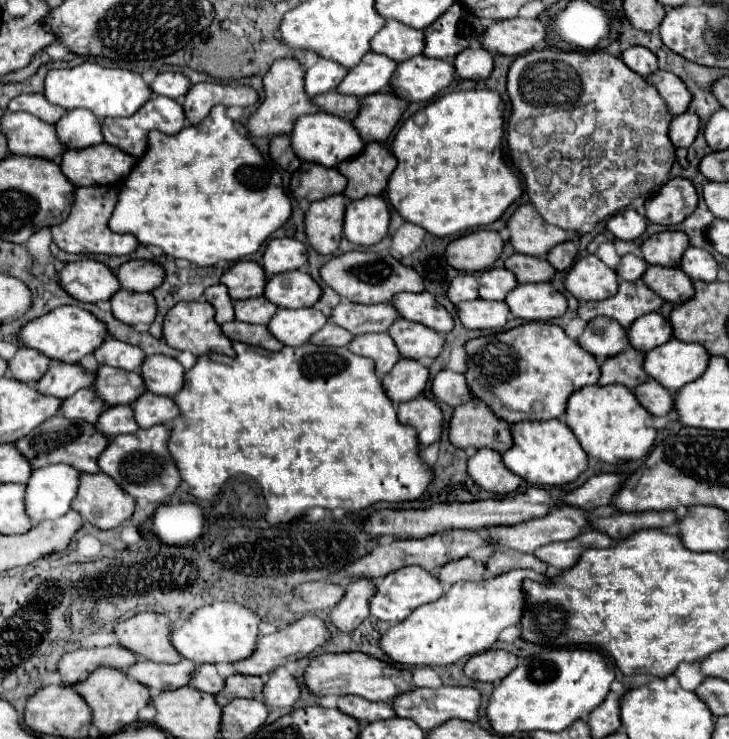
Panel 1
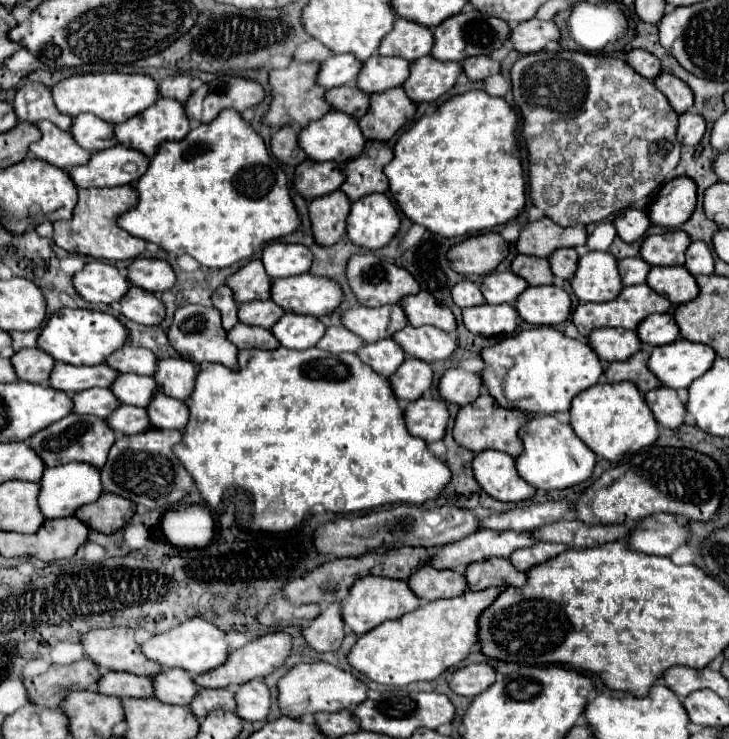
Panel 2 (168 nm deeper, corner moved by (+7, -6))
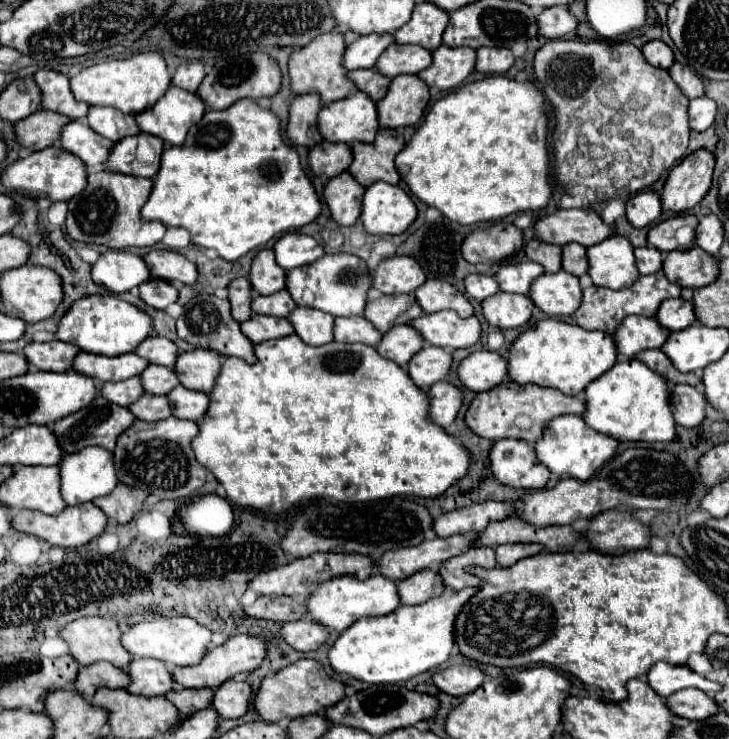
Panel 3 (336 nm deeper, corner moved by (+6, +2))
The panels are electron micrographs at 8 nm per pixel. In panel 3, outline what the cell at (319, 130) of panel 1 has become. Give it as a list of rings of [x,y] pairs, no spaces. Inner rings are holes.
[[[366,92],[324,104],[318,114],[320,134],[328,142],[374,142],[380,128],[376,102]]]

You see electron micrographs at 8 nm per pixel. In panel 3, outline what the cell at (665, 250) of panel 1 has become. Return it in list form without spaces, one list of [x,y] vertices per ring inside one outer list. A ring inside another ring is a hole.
[[[694,214],[688,216],[674,216],[668,218],[656,226],[650,228],[648,232],[648,244],[658,248],[660,252],[670,252],[670,250],[678,250],[678,240],[676,240],[676,230],[682,226],[690,226],[696,230],[698,226],[698,218]]]

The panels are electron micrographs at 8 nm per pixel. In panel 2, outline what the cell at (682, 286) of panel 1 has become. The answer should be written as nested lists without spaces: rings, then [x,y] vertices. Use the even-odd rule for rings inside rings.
[[[657,266],[657,268],[651,268],[651,272],[647,276],[647,284],[655,292],[665,294],[671,300],[671,304],[675,304],[675,306],[685,304],[699,294],[697,282],[695,282],[693,276],[689,276],[685,272],[685,266],[675,266],[675,268]]]

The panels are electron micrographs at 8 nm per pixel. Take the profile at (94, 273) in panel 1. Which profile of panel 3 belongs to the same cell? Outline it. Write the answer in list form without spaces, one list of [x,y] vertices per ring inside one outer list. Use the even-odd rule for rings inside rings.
[[[108,250],[92,266],[92,278],[96,284],[120,294],[146,282],[150,278],[150,268],[138,254]]]

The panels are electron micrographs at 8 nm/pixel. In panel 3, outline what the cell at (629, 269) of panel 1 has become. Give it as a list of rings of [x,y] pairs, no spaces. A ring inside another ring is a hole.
[[[644,246],[644,248],[636,248],[636,266],[640,270],[640,274],[656,274],[658,270],[662,270],[662,252],[658,248],[652,246]]]

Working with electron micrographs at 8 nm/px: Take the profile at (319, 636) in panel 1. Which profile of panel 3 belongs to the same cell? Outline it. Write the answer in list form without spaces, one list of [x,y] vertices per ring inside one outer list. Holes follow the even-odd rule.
[[[238,634],[228,638],[224,644],[212,648],[206,652],[206,658],[202,658],[202,662],[194,664],[194,666],[182,666],[182,668],[170,668],[170,674],[174,678],[174,682],[182,688],[218,688],[222,682],[226,682],[228,678],[240,674],[240,672],[252,672],[260,666],[260,662],[266,656],[266,642],[262,642],[262,638],[256,636],[246,636],[246,634]]]

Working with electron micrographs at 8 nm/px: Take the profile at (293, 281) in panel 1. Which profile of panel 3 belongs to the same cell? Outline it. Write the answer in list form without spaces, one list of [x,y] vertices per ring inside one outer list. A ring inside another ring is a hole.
[[[326,254],[314,264],[288,270],[286,288],[294,296],[298,306],[318,308],[334,316],[358,316],[368,302],[368,290],[372,288],[372,274],[366,268],[360,270],[360,258],[352,254]]]

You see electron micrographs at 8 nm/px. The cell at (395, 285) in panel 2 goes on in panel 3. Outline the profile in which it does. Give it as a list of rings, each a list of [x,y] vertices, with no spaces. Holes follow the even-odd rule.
[[[392,256],[380,262],[378,270],[372,272],[374,288],[384,294],[404,294],[414,292],[426,282],[422,266],[410,256]]]

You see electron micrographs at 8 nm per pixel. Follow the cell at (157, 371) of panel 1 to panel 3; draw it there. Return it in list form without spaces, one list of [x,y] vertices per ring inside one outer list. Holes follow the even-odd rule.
[[[196,348],[192,352],[180,354],[174,368],[178,372],[182,386],[208,394],[208,390],[214,388],[216,378],[220,374],[222,356],[214,354],[212,350]]]

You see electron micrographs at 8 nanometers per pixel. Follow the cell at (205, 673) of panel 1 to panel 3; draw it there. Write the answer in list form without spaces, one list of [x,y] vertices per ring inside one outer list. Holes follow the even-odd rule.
[[[134,658],[126,674],[130,674],[128,690],[142,696],[164,696],[174,684],[168,668],[154,658]]]

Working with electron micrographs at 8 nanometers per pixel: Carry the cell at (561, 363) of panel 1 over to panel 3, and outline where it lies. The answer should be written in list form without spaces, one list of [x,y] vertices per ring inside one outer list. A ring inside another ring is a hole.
[[[546,318],[536,322],[536,326],[514,340],[508,356],[508,376],[518,384],[530,382],[546,388],[556,388],[568,396],[582,396],[592,380],[614,366],[616,356],[618,350],[610,334],[602,334],[600,330],[590,332],[578,324]]]

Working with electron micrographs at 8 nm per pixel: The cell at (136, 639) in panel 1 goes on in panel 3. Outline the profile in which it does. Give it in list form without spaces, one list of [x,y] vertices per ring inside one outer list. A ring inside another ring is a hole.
[[[78,618],[60,630],[60,638],[70,648],[70,656],[80,666],[104,660],[126,670],[132,656],[122,648],[120,634],[112,618]]]

